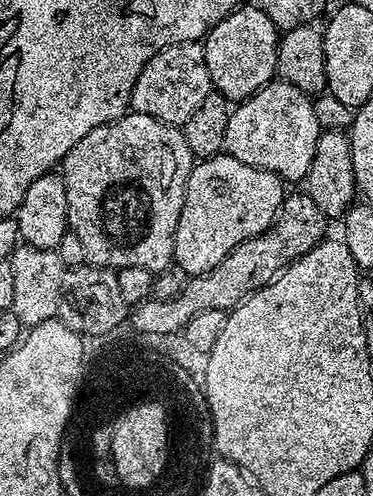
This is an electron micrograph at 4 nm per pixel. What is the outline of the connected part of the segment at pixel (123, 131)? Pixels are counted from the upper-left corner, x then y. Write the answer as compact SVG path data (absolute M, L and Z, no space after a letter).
M132 110L124 116L93 128L87 138L79 138L59 165L61 181L67 186L68 231L74 232L83 245L86 264L97 268L139 266L154 274L173 263L175 230L185 201L187 178L195 157L185 141L180 127L164 124L147 114Z

